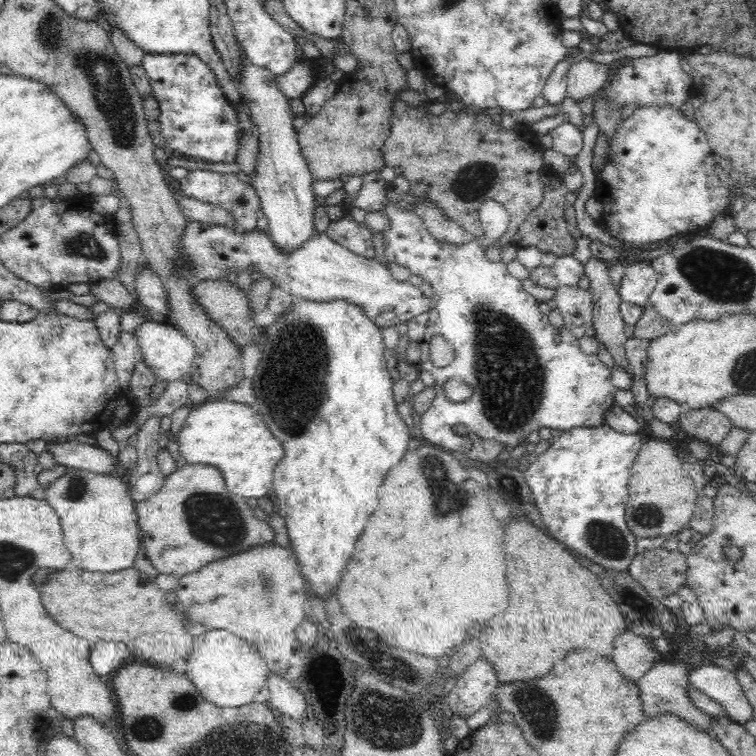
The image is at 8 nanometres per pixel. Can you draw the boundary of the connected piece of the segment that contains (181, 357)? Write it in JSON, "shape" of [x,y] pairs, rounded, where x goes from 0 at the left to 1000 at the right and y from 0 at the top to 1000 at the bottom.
{"shape":[[[198,422],[188,426],[177,437],[176,443],[183,454],[183,472],[204,493],[209,504],[226,507],[238,503],[243,495],[251,492],[258,471],[258,458],[250,447],[243,444],[242,439],[220,426],[206,426]]]}

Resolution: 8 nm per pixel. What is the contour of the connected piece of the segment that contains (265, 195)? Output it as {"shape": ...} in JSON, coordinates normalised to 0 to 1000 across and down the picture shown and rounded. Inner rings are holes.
{"shape":[[[324,79],[325,89],[317,98],[320,134],[327,135],[331,153],[337,161],[336,175],[343,179],[341,217],[339,233],[333,234],[335,250],[341,253],[344,280],[354,290],[354,312],[362,327],[373,335],[394,331],[415,312],[414,280],[418,258],[405,210],[394,193],[389,152],[381,142],[381,131],[368,120],[365,99],[336,89]]]}

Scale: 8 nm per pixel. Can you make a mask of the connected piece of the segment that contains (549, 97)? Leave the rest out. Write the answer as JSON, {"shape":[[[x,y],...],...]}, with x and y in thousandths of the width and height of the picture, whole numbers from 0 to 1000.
{"shape":[[[762,65],[759,73],[750,73],[730,90],[718,116],[718,127],[725,138],[741,138],[749,128],[750,98],[754,89],[770,78],[782,77],[770,65]]]}

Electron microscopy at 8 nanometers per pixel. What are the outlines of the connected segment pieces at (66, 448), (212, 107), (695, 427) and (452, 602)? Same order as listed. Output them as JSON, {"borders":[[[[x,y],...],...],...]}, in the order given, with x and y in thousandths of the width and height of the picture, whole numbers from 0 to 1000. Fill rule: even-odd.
{"borders":[[[[66,585],[61,595],[71,601],[78,615],[115,622],[116,626],[146,628],[153,622],[153,614],[157,614],[155,603],[130,589]]],[[[196,69],[187,86],[198,102],[202,127],[209,132],[212,169],[221,197],[276,216],[312,214],[316,192],[312,147],[288,115],[278,89],[257,73]]],[[[934,540],[901,545],[896,556],[905,571],[918,577],[926,585],[952,586],[972,565],[968,557],[946,540]]],[[[571,587],[553,593],[541,593],[534,601],[534,606],[529,608],[526,616],[521,616],[508,640],[500,648],[503,656],[503,672],[492,680],[487,696],[481,698],[481,704],[476,706],[474,717],[471,717],[471,728],[463,738],[463,743],[455,751],[452,759],[452,770],[447,775],[447,796],[452,802],[455,815],[460,815],[471,828],[481,828],[492,837],[497,836],[497,841],[513,854],[519,857],[529,857],[529,860],[545,860],[545,862],[556,862],[571,872],[579,872],[586,866],[603,860],[601,854],[606,854],[616,841],[619,831],[624,823],[635,823],[635,820],[646,820],[651,815],[656,815],[659,810],[669,807],[672,802],[672,770],[669,770],[669,743],[667,743],[667,701],[661,701],[661,690],[651,683],[652,672],[646,667],[647,659],[644,649],[635,646],[634,639],[622,631],[619,616],[608,612],[595,598],[578,593]]]]}

